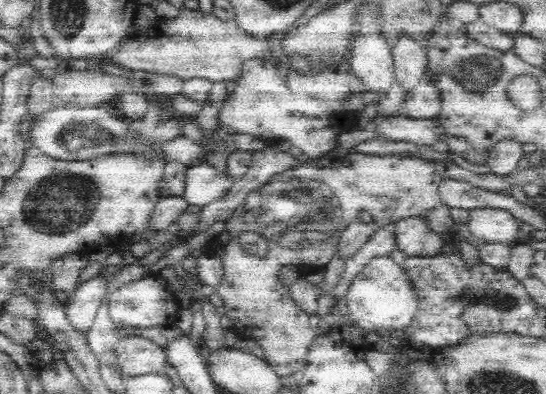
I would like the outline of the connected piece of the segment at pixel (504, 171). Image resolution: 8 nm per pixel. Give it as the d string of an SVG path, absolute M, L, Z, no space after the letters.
M504 138L491 147L487 166L490 173L507 176L517 170L517 163L522 157L522 144L516 138Z

